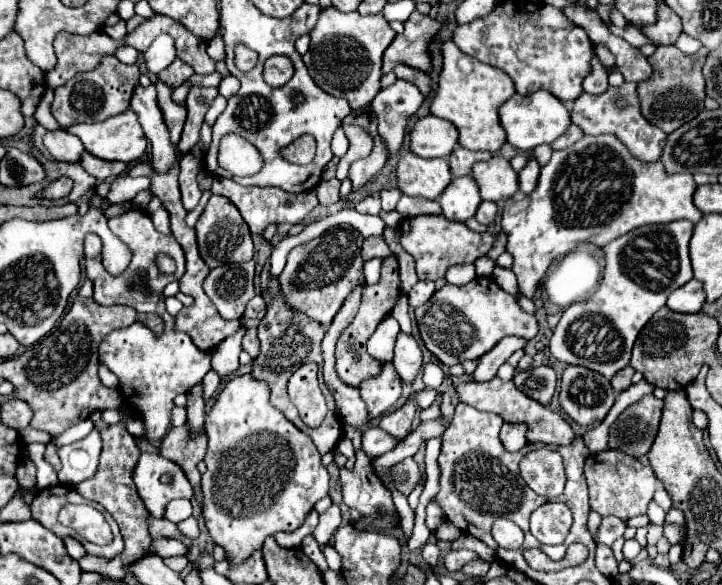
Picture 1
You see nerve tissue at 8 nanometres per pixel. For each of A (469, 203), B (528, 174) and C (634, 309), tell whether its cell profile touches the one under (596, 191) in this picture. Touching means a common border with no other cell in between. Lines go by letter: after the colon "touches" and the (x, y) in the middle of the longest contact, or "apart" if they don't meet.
A: apart
B: touches (536, 184)
C: touches (649, 225)

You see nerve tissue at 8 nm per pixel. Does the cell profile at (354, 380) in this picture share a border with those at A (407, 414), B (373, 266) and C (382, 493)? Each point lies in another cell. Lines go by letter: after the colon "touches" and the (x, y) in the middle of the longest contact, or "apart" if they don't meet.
A: apart
B: touches (379, 274)
C: apart

